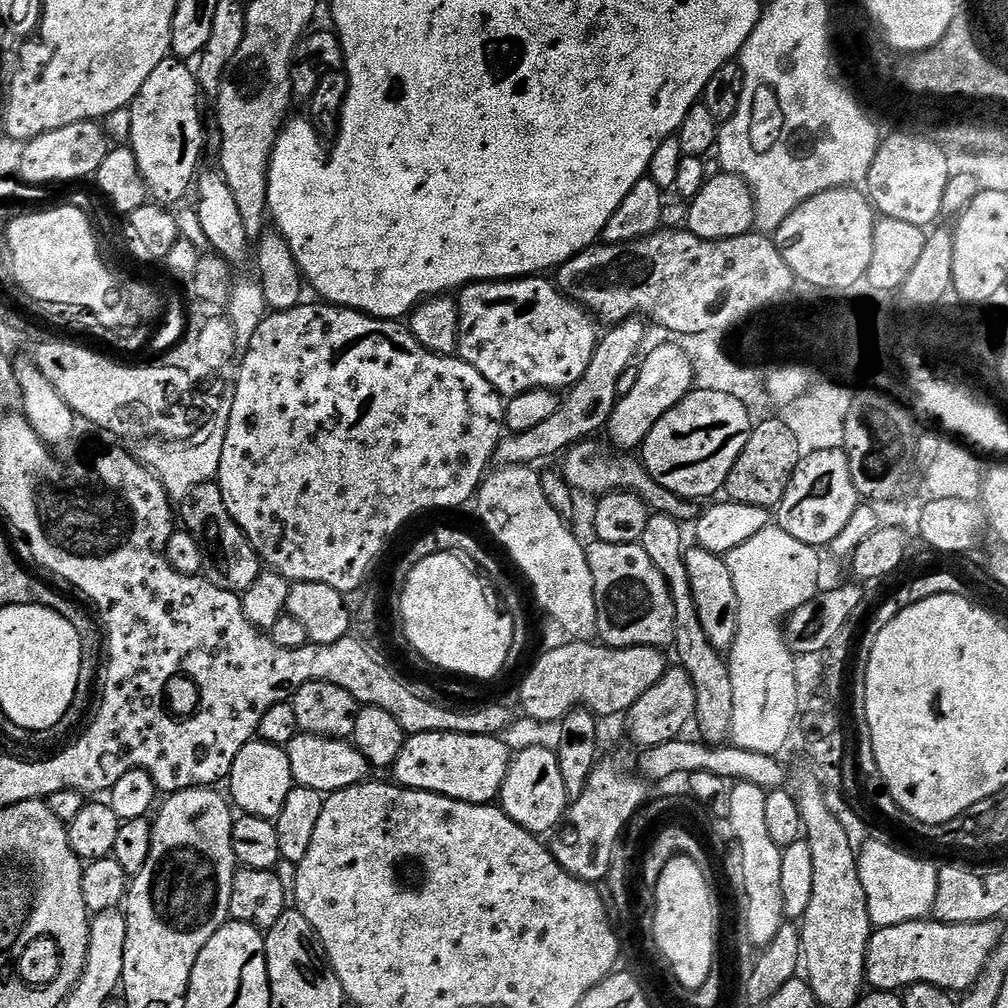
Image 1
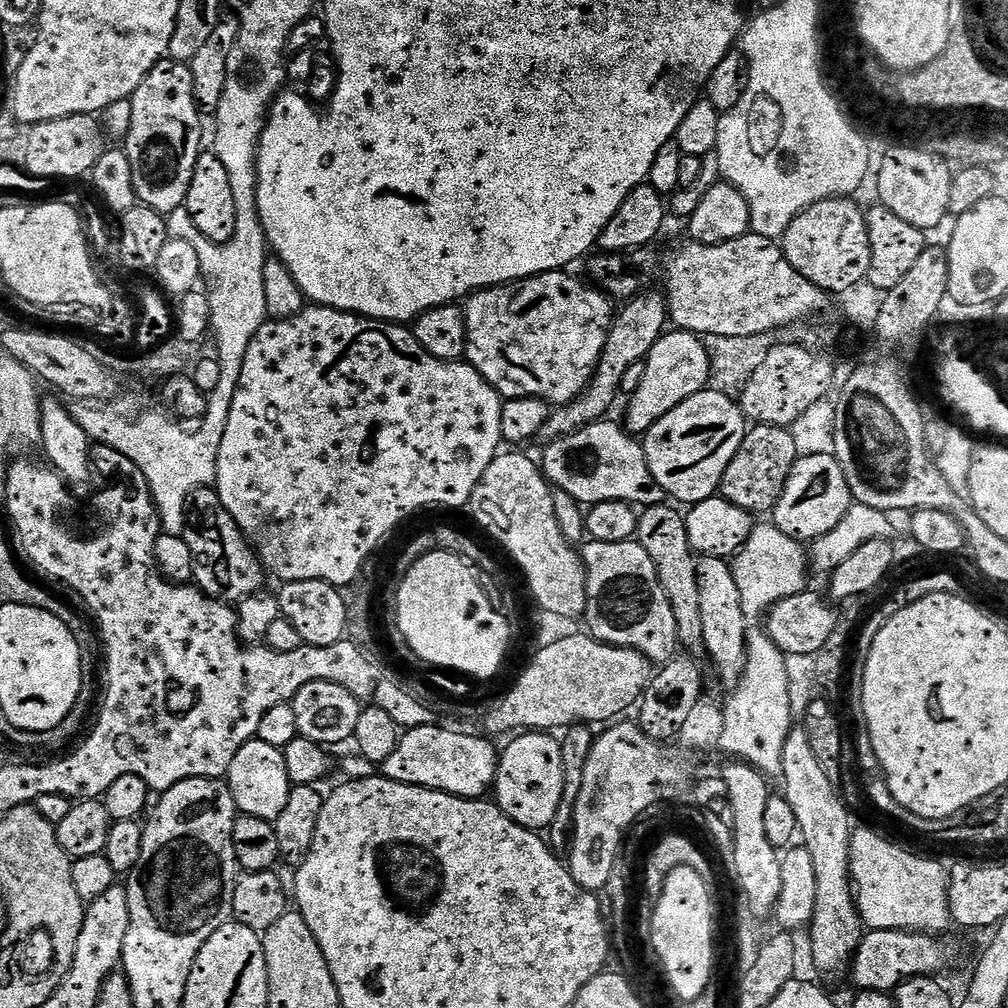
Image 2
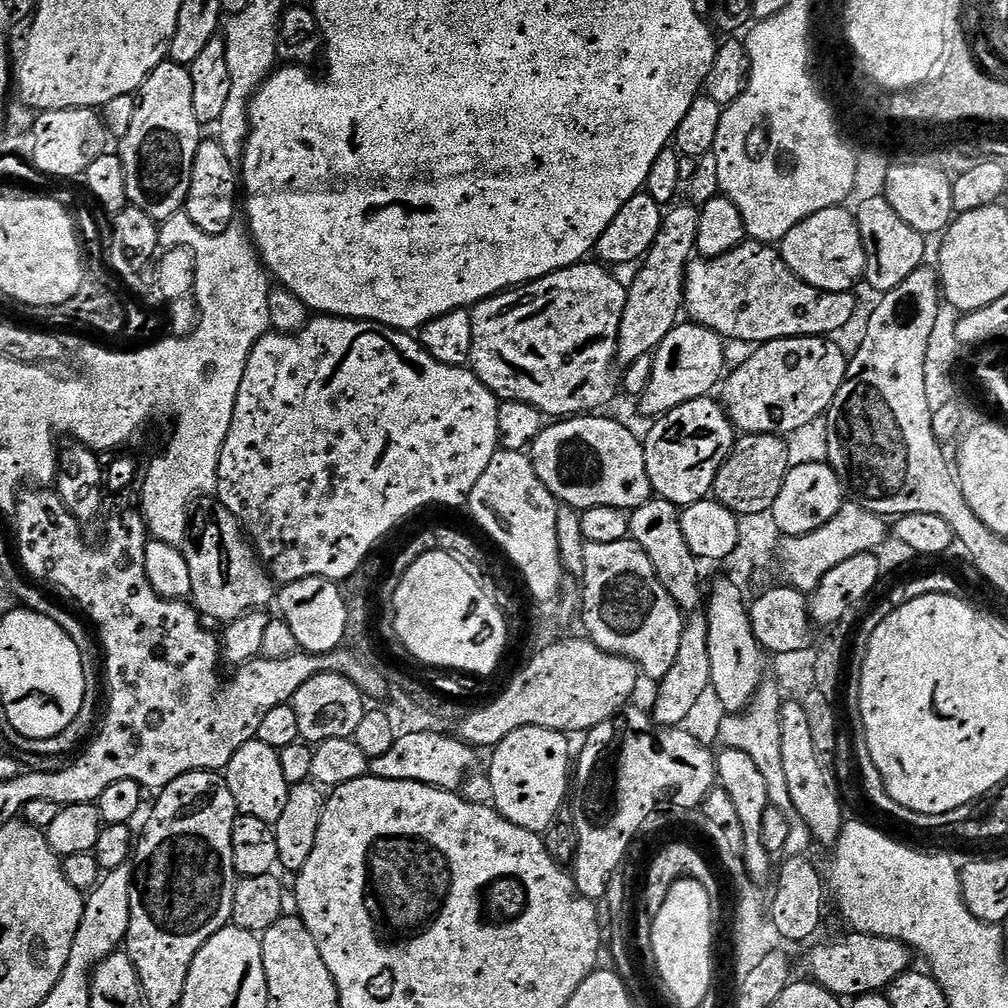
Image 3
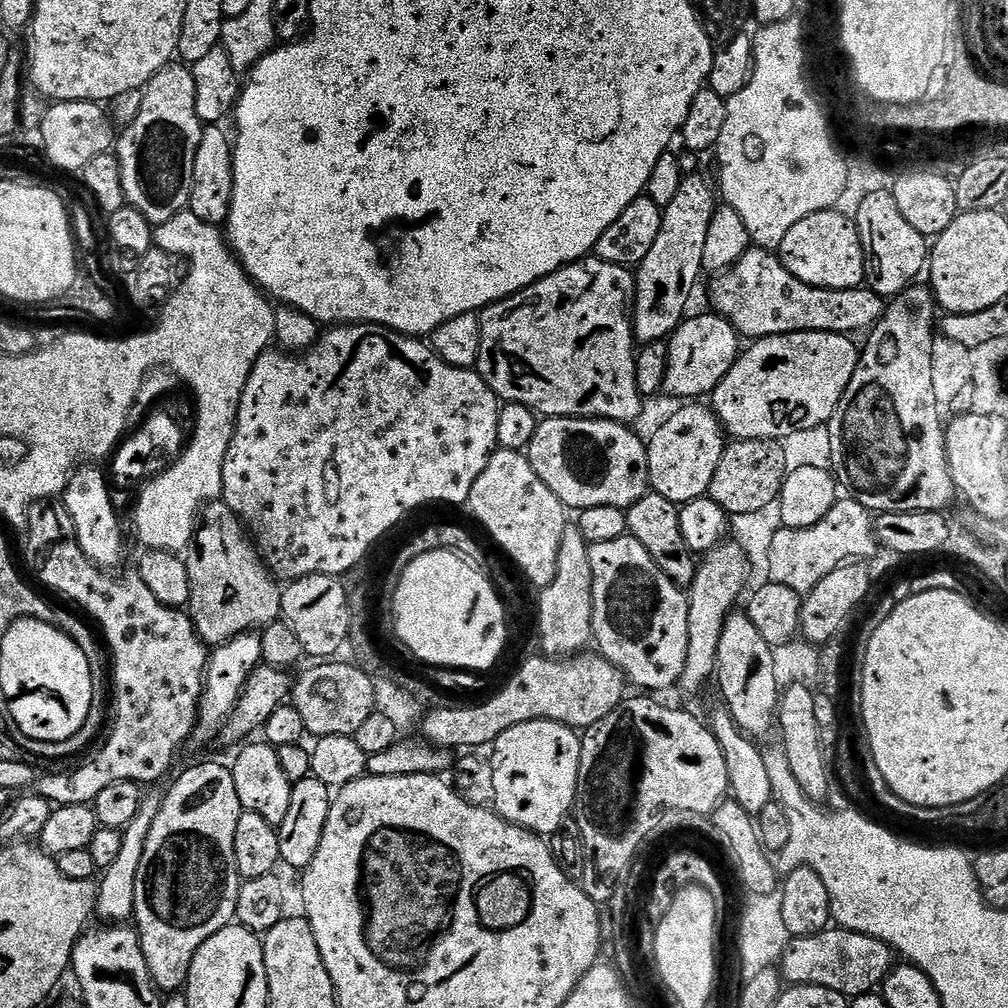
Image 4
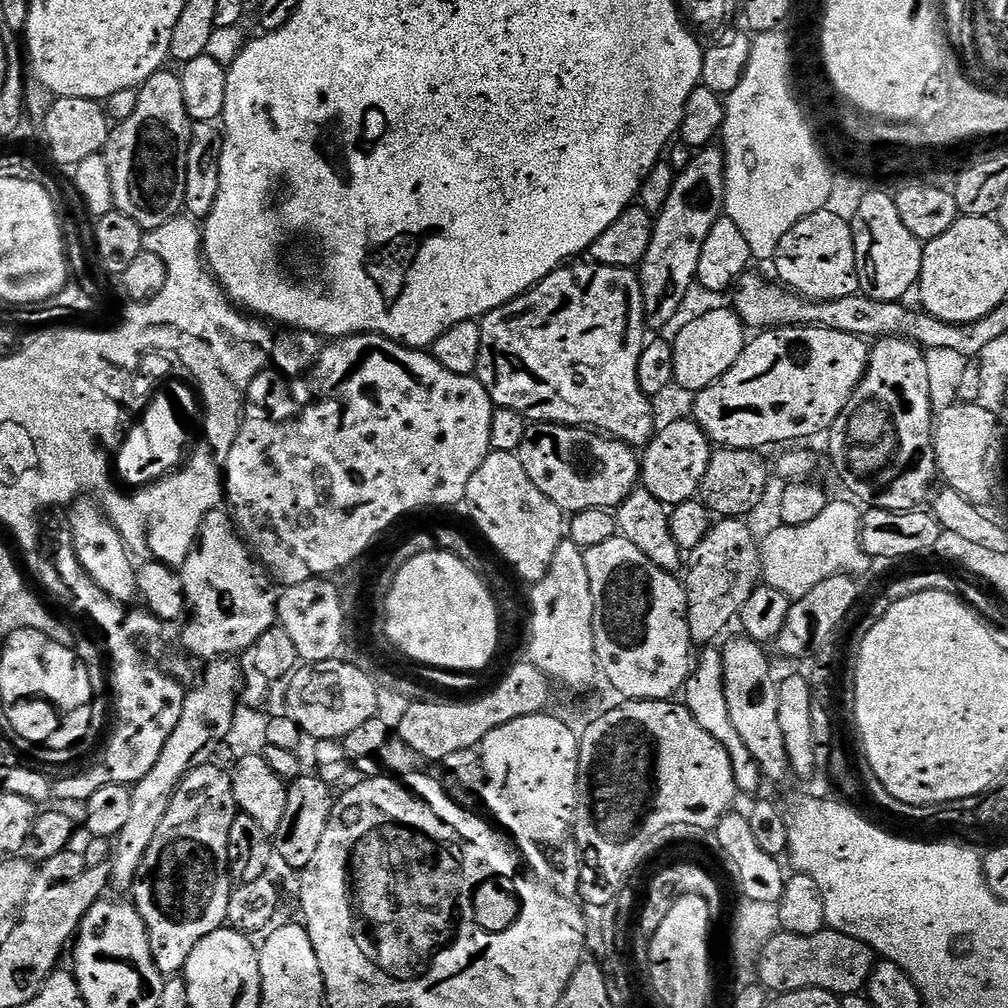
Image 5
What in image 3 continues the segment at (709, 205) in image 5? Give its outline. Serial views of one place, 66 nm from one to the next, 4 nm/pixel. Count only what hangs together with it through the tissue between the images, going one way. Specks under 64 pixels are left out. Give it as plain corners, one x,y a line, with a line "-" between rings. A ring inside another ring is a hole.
677,203
667,209
658,238
648,251
642,270
629,283
626,306
623,307
622,322
616,339
617,365
627,368
640,356
651,355
666,338
670,330
679,323
679,314
684,305
684,280
687,266
696,252
696,235
700,221
700,208

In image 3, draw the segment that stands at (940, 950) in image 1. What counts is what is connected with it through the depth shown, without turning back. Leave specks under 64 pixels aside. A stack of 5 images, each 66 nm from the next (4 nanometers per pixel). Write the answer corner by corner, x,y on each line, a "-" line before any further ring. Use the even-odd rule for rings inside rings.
849,931
829,944
820,944
808,956
808,972
813,981
841,998
880,994
901,974
913,967
914,953
907,944
871,936
865,932

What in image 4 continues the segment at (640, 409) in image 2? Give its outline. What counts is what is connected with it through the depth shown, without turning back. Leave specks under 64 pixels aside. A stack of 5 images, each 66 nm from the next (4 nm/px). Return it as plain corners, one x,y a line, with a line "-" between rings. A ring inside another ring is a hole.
707,314
685,319
667,341
668,368
665,371
663,391
681,396
688,402
691,396
707,397
726,378
730,366
742,350
742,340
731,322
723,316

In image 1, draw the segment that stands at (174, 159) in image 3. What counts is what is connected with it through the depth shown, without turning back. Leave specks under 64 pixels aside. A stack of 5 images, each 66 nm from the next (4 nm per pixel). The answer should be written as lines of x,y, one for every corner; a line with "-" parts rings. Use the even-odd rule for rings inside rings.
169,58
154,66
154,74
146,78
142,90
130,105
128,116
128,140
138,170
148,188
148,195
155,203
161,206
173,206
184,195
189,195
194,181
198,176
200,164
200,150
204,146
204,130
200,126
200,99
202,93
200,85
196,83
196,74
188,68
183,59

